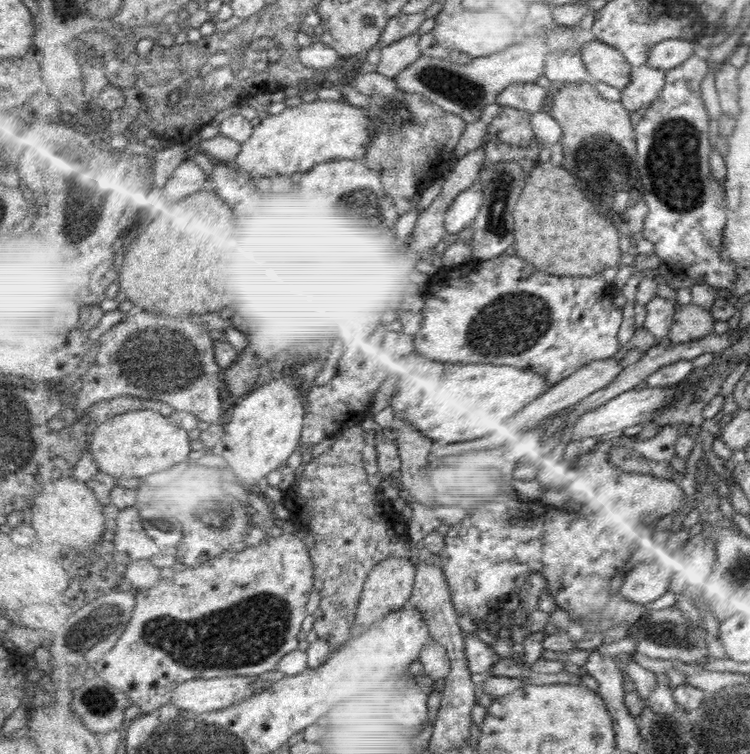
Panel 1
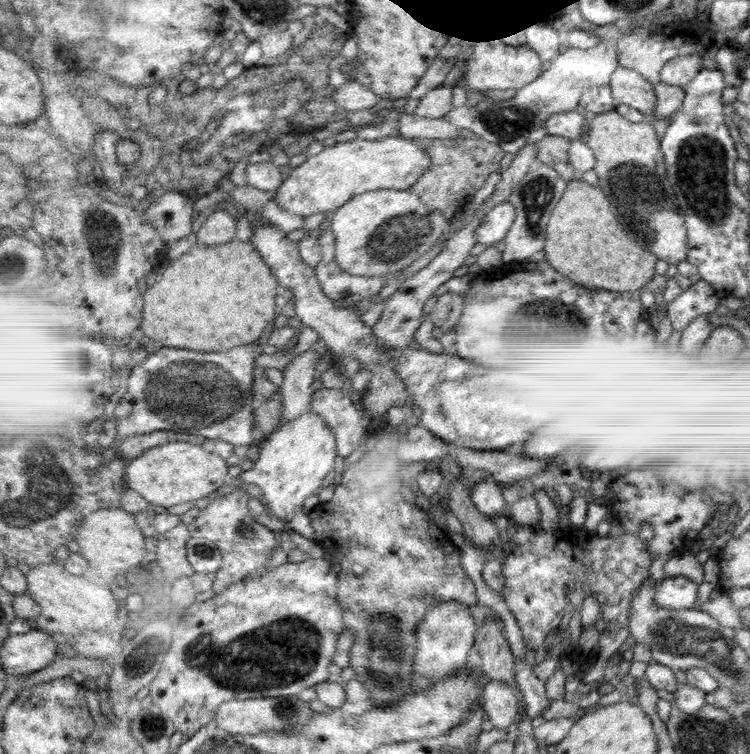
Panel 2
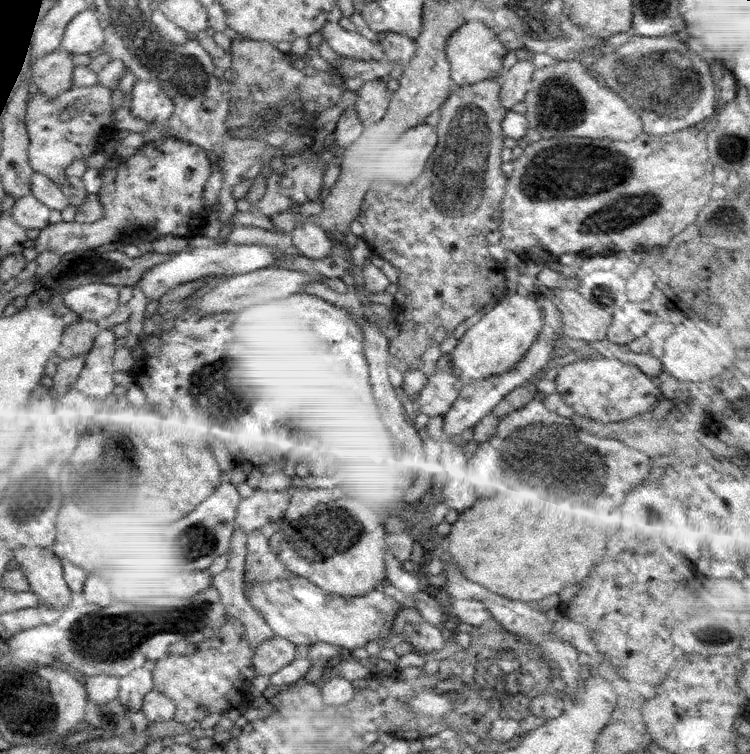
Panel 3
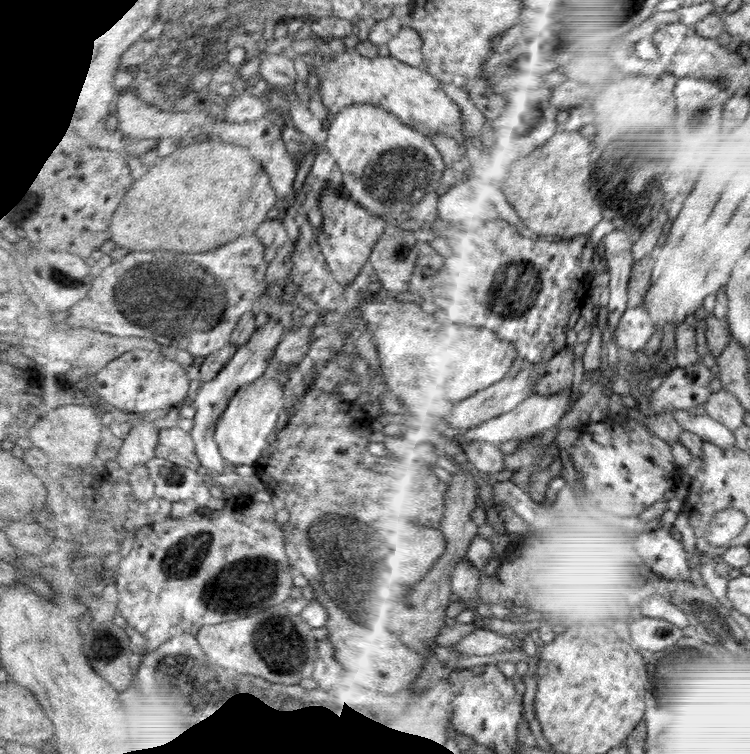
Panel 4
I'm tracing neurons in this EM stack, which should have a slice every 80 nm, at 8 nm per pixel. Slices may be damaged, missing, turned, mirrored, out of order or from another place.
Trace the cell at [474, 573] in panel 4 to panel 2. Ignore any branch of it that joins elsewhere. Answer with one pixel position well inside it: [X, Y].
[501, 703]

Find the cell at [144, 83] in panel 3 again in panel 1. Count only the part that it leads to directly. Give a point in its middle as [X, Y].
[645, 583]

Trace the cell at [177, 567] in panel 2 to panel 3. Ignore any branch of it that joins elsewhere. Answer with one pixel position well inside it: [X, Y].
[634, 318]

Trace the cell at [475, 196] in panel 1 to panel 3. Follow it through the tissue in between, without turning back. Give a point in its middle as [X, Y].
[263, 505]

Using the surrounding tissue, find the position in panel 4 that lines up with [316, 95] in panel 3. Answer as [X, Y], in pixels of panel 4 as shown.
[518, 589]

